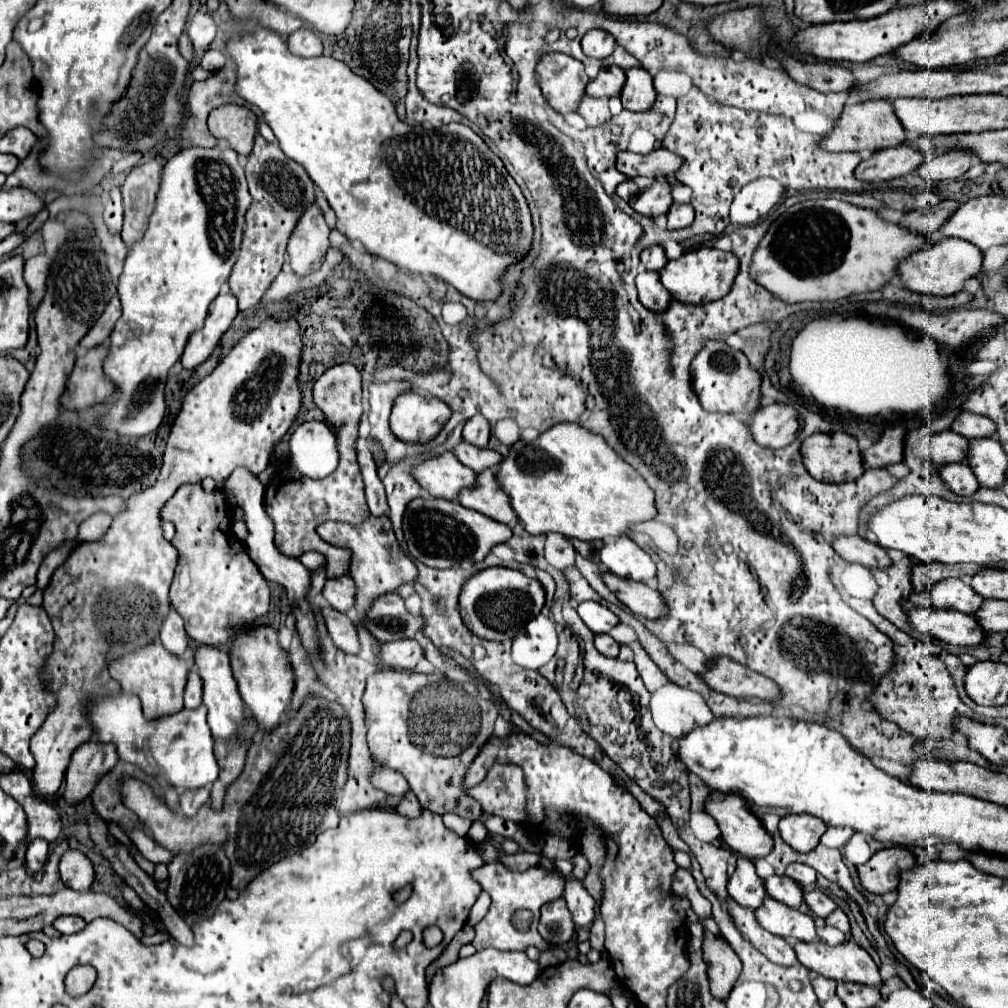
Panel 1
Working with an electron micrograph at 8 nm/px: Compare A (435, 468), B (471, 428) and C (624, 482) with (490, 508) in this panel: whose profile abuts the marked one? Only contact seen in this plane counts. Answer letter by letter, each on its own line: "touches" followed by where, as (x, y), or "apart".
A: touches (467, 487)
B: apart
C: touches (506, 496)

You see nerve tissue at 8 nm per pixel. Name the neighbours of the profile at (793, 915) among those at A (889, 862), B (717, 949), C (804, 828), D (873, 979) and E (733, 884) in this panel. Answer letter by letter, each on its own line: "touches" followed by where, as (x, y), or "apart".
A: apart
B: apart
C: apart
D: touches (809, 941)
E: touches (761, 903)

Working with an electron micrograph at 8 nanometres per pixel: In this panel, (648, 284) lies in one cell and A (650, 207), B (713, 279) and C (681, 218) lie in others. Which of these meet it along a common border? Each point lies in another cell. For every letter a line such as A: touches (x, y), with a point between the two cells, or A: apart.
A: apart
B: touches (664, 287)
C: apart

